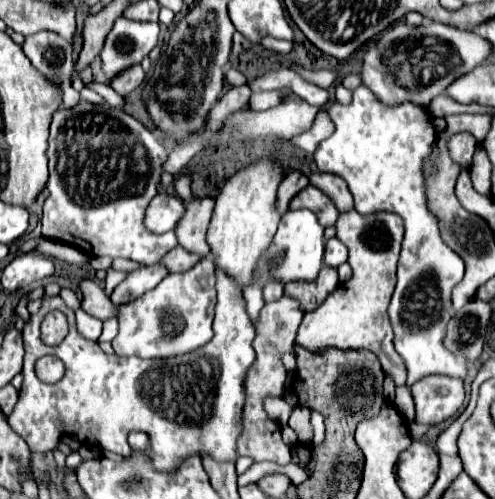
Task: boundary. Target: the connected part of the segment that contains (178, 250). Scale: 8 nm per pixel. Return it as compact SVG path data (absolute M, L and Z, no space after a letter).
M180 245L174 247L172 251L168 251L168 255L164 255L164 257L160 259L160 263L162 263L170 273L186 271L186 269L194 267L198 261L200 261L198 255L192 255L192 253L188 253L188 251L184 251Z

